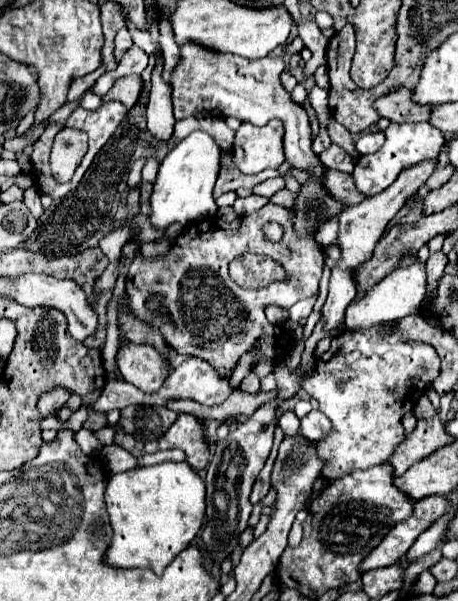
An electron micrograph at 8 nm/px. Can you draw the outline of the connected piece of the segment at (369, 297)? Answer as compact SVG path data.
M424 246L418 252L418 260L410 266L398 268L392 274L388 274L384 280L380 280L378 284L374 284L370 290L364 292L364 296L356 302L352 302L346 310L346 328L370 328L378 322L388 322L388 320L398 320L404 318L408 314L418 314L420 310L420 302L424 298L426 292L426 272L424 272L424 264L428 260L428 248Z

